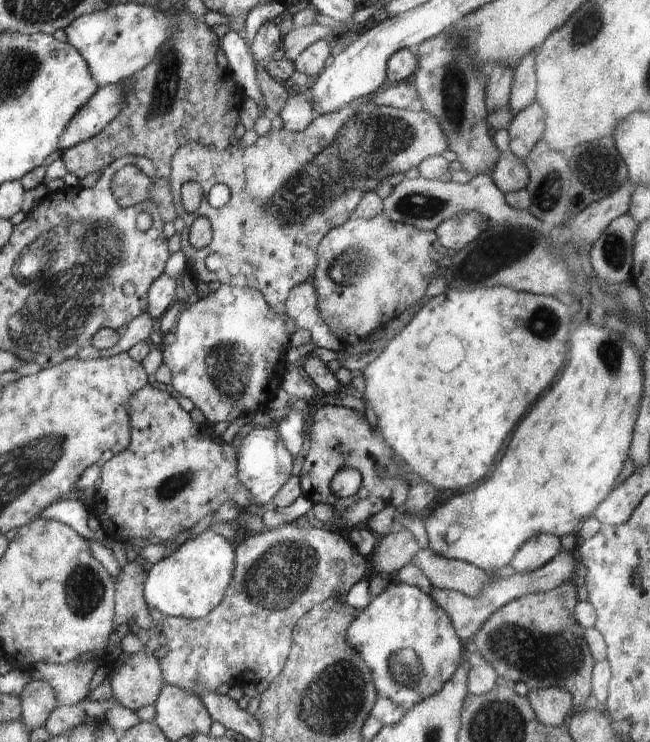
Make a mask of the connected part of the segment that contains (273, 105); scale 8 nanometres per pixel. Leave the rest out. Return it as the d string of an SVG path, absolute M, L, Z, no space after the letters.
M256 62L257 77L260 81L262 94L265 98L267 109L265 117L272 120L281 113L281 110L286 106L286 101L290 98L293 91L289 85L285 85L280 81L274 80L269 74L265 65L261 62Z

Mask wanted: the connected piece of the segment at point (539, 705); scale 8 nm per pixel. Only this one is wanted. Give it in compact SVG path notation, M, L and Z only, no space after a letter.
M564 687L529 689L527 694L535 715L546 726L562 726L566 716L575 712L573 696Z

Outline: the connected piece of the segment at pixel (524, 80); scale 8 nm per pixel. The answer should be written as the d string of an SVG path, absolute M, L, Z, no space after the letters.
M536 50L532 54L524 56L520 66L515 68L511 95L508 107L513 110L513 116L529 104L535 101L536 90L536 70L534 70L534 58Z

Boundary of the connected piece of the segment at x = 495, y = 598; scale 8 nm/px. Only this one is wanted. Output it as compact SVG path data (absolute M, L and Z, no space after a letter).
M560 550L560 552L548 564L541 566L538 570L522 574L516 573L510 577L493 576L491 582L485 586L485 589L478 596L470 596L460 591L452 589L441 589L432 587L429 595L434 602L446 611L450 617L456 634L460 640L470 643L473 636L480 630L480 627L505 604L511 600L521 597L525 594L545 593L562 583L566 583L575 578L576 563L578 562L575 552Z

